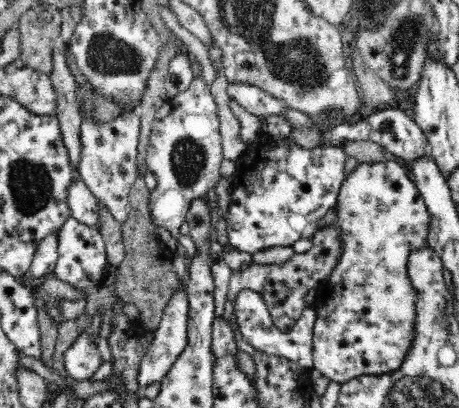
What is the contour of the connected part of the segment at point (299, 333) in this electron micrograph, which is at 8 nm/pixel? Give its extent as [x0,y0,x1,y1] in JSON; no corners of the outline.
[234,288,319,369]

